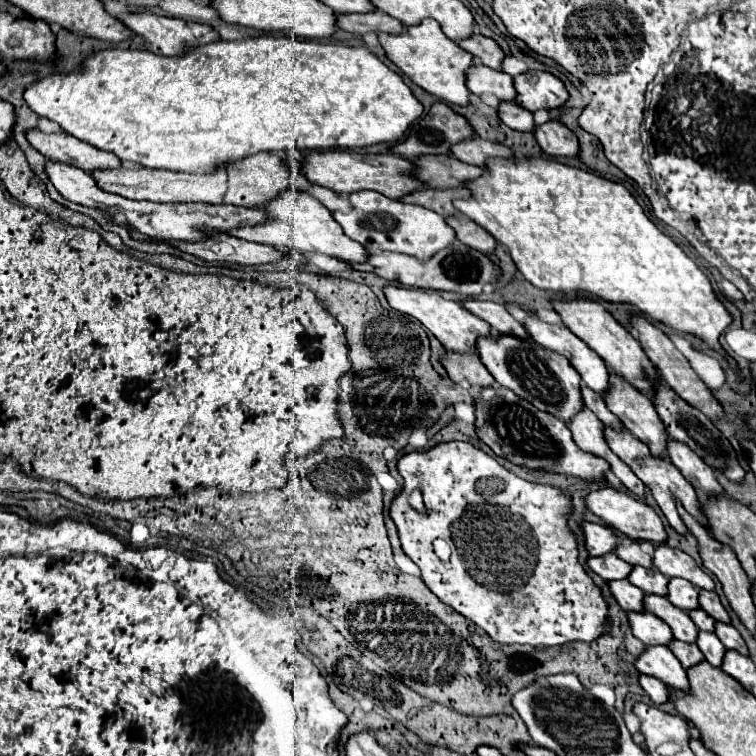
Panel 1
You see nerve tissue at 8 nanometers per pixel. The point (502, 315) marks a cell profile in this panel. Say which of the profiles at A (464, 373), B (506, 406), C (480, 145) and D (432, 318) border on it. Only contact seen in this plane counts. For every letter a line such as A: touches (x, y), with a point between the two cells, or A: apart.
A: apart
B: apart
C: apart
D: touches (475, 315)

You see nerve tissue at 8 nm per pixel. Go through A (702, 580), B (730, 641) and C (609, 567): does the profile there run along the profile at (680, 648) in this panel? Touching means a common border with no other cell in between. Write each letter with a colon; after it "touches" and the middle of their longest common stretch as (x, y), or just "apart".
A: apart
B: apart
C: apart

